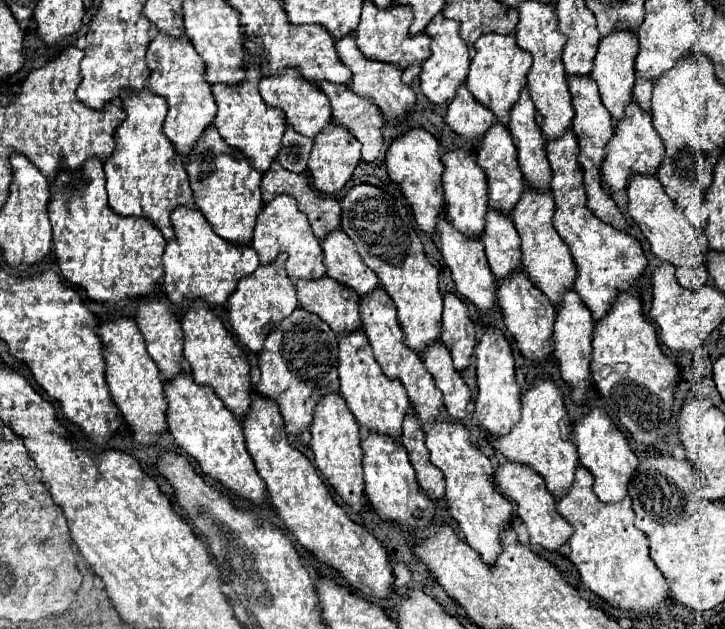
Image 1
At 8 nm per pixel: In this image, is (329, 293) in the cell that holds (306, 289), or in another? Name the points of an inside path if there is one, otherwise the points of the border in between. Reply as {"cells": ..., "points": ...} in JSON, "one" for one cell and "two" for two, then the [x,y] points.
{"cells":"one","points":[[318,290]]}

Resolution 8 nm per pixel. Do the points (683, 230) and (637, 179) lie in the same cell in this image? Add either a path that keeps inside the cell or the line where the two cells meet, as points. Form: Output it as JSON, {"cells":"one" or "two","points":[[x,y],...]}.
{"cells":"one","points":[[667,206]]}

